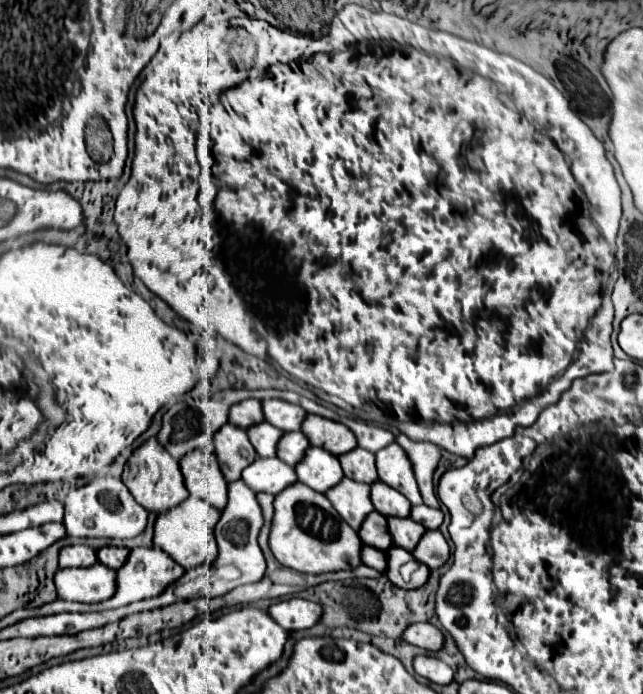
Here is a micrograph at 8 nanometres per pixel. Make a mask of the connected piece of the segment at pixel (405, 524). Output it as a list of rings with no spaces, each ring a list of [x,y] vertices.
[[[388,518],[388,530],[394,540],[394,546],[400,546],[408,552],[412,552],[416,548],[418,540],[426,532],[422,528],[422,524],[414,522],[412,518]]]

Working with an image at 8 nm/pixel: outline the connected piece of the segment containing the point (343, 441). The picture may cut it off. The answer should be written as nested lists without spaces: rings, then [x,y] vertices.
[[[308,414],[302,424],[302,432],[308,436],[312,446],[324,448],[334,456],[346,454],[348,450],[356,448],[356,438],[344,424],[338,424],[322,416]]]

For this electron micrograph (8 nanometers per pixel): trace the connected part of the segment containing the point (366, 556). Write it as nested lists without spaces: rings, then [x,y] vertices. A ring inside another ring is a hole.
[[[364,546],[362,548],[362,560],[366,566],[382,572],[386,570],[386,552],[378,550],[378,548],[370,548],[370,546]]]

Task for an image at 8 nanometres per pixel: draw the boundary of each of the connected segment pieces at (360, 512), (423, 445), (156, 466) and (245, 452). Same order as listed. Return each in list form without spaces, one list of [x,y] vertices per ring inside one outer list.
[[[344,478],[338,486],[334,486],[326,498],[332,502],[342,520],[348,522],[354,530],[358,530],[364,518],[374,510],[370,500],[370,486],[350,478]]]
[[[400,434],[396,438],[396,442],[404,448],[404,452],[408,454],[408,458],[414,466],[414,474],[416,474],[424,504],[430,508],[440,508],[440,502],[434,492],[434,484],[432,484],[432,476],[438,466],[438,460],[440,460],[440,448],[430,442],[414,442],[406,434]]]
[[[150,438],[138,450],[134,450],[132,456],[128,458],[128,464],[130,464],[130,478],[126,478],[124,484],[134,496],[134,500],[148,512],[162,514],[170,508],[176,508],[188,498],[188,490],[184,486],[184,476],[180,472],[178,462],[170,454],[166,454],[166,450],[158,444],[156,438]]]
[[[224,424],[216,432],[214,440],[216,440],[216,456],[224,478],[228,482],[240,480],[242,470],[256,460],[256,450],[248,440],[246,430],[234,424]]]

